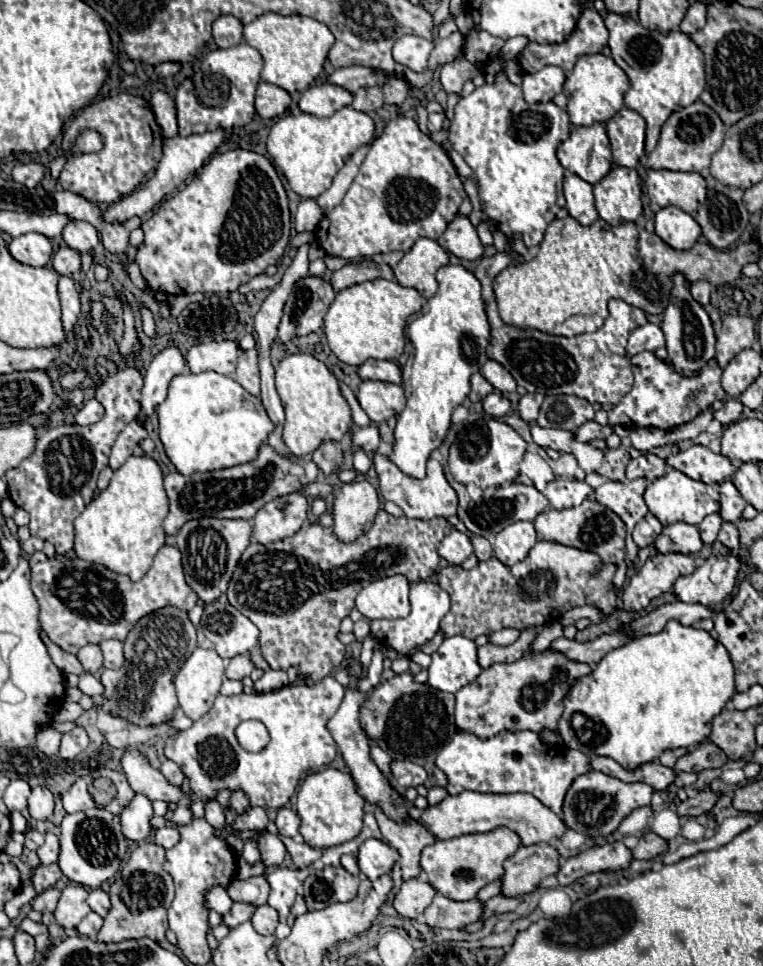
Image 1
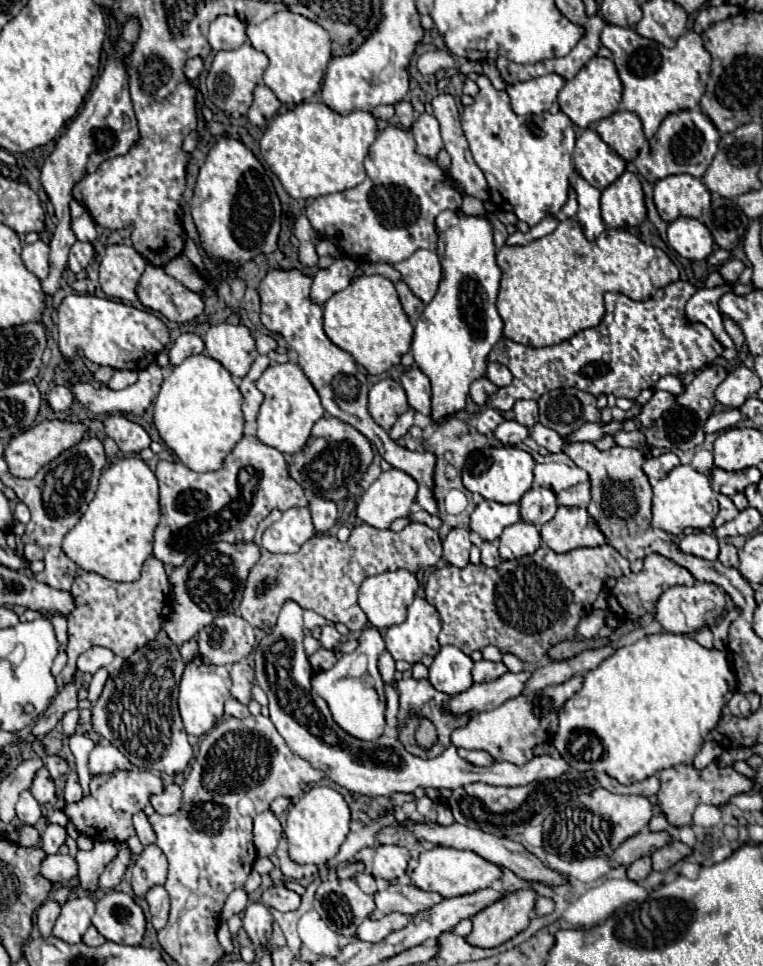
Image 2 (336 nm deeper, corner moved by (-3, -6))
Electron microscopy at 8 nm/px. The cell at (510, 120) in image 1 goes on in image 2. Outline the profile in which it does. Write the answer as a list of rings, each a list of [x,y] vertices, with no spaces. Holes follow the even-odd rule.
[[[484,74],[476,78],[476,84],[480,92],[474,104],[462,112],[462,130],[472,158],[488,180],[492,204],[498,210],[516,214],[528,226],[536,226],[544,216],[560,212],[568,198],[568,176],[572,172],[576,140],[572,120],[564,112],[518,116],[510,106],[508,94],[496,90]]]

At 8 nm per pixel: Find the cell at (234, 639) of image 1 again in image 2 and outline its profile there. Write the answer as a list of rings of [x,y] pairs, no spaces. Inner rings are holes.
[[[236,614],[218,616],[198,634],[200,654],[214,664],[234,664],[254,648],[254,628]]]

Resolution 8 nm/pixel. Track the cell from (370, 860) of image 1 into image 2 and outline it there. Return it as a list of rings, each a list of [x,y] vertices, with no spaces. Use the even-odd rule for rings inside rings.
[[[378,846],[374,850],[374,864],[372,864],[372,872],[376,878],[382,880],[394,880],[398,876],[402,876],[406,872],[410,854],[406,848],[402,846]]]

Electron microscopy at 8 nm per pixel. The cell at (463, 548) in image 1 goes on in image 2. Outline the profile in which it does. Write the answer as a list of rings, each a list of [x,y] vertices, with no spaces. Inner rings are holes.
[[[452,528],[448,532],[448,536],[444,538],[442,542],[442,548],[444,548],[444,558],[452,564],[452,566],[458,566],[458,568],[464,568],[468,564],[468,554],[470,554],[470,532],[466,528]]]

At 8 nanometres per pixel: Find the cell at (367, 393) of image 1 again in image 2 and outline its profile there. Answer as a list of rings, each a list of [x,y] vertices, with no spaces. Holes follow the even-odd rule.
[[[384,378],[370,388],[368,412],[386,432],[394,426],[396,418],[408,410],[410,404],[406,400],[406,392],[396,380]]]

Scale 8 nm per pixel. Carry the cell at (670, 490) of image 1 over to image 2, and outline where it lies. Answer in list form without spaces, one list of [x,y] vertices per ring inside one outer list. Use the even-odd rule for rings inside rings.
[[[676,466],[666,478],[652,482],[654,500],[652,500],[652,526],[660,528],[668,534],[680,536],[684,528],[704,530],[712,524],[718,514],[718,500],[716,492],[710,486],[710,480],[694,470],[692,466]]]

